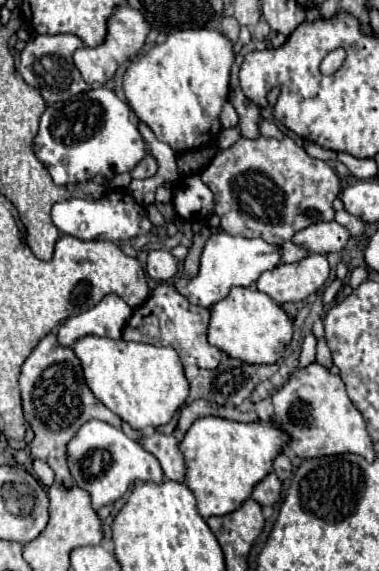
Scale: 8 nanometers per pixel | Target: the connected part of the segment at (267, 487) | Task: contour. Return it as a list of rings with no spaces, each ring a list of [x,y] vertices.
[[[268,473],[252,491],[252,499],[260,505],[274,505],[280,499],[280,479],[274,473]]]

